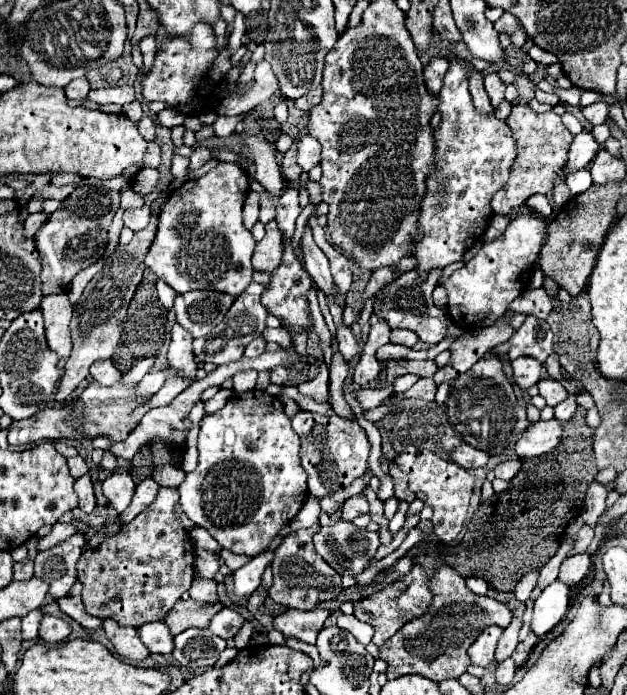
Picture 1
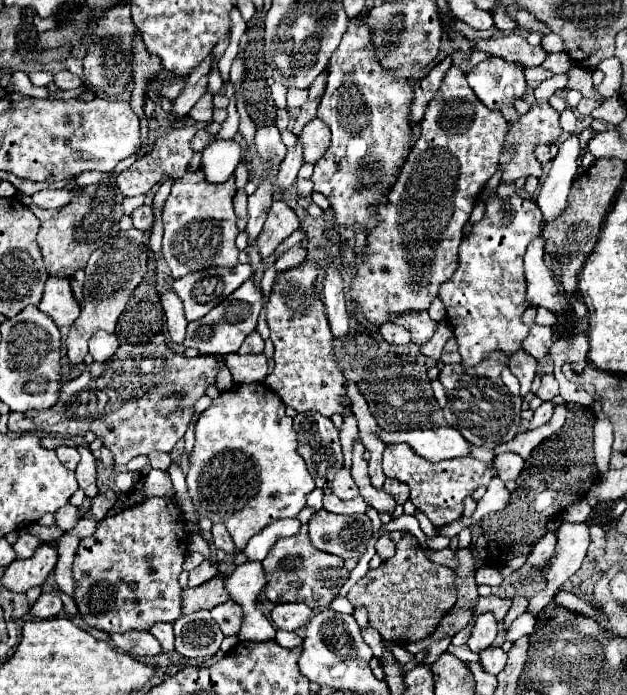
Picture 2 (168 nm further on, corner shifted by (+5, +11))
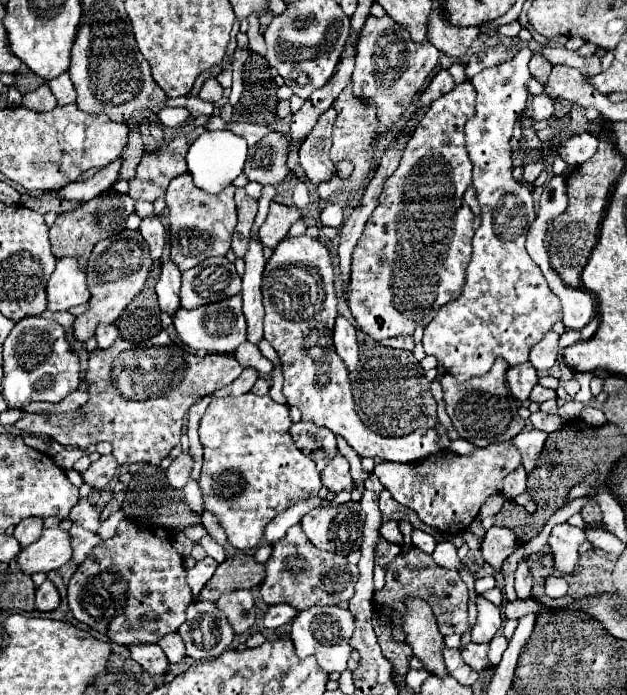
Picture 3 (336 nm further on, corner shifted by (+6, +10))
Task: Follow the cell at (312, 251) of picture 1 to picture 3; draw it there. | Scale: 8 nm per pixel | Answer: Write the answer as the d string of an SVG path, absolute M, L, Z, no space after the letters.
M342 315L336 317L334 325L334 347L342 357L346 367L354 371L358 367L358 343L356 343L356 327Z

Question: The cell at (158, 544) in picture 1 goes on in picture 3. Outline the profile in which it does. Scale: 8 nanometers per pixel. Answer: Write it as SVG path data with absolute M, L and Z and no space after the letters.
M124 519L116 529L116 535L96 545L84 563L78 565L68 583L68 607L78 621L108 635L108 639L118 645L128 647L134 643L156 643L164 637L164 633L172 633L184 623L186 607L192 603L182 563L184 561L174 551L170 533L166 533L164 527L142 527L132 519Z

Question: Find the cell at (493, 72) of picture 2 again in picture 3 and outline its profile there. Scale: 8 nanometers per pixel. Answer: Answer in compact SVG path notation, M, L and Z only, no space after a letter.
M522 47L512 61L490 69L482 69L478 75L470 79L478 95L476 95L476 115L466 125L466 149L474 165L472 185L476 189L476 199L482 209L480 213L482 223L472 237L472 259L466 267L466 281L458 297L448 301L436 313L432 323L424 329L424 339L422 339L426 355L436 355L438 363L446 369L446 373L452 373L458 381L468 381L470 377L488 373L496 357L504 357L510 365L528 361L530 347L540 339L540 335L550 331L550 327L556 321L560 321L560 301L556 301L556 297L550 293L540 267L532 261L532 257L524 247L524 239L536 217L536 211L534 211L530 189L524 183L512 179L512 149L508 145L512 139L516 117L524 113L528 105L530 93L526 85L530 79L530 71L528 71L530 57L532 57L532 49Z

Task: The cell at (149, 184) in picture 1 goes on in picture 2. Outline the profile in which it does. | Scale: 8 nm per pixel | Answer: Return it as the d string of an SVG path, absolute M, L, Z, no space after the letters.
M185 124L181 128L171 130L169 134L163 134L155 140L155 144L143 154L139 156L131 168L123 170L117 176L117 186L125 196L139 196L139 194L147 194L155 184L161 184L165 178L181 178L187 170L189 170L189 160L193 156L193 148L191 148L191 140L195 136L197 128L191 124Z

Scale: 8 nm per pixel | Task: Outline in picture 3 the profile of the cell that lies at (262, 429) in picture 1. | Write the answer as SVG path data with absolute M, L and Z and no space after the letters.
M246 393L240 397L214 399L208 411L200 419L200 443L204 447L204 465L198 485L204 495L204 511L218 517L220 525L228 533L228 543L236 549L254 549L264 533L264 527L280 513L284 513L292 501L316 497L322 483L312 459L308 459L290 437L288 405L272 401L270 395L258 397Z

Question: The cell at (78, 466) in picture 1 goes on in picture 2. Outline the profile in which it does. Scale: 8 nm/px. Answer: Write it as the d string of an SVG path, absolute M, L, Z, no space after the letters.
M59 446L55 452L57 452L57 456L59 456L59 460L61 460L61 464L65 468L69 468L69 470L77 468L77 464L79 464L77 448L73 448L73 446Z

